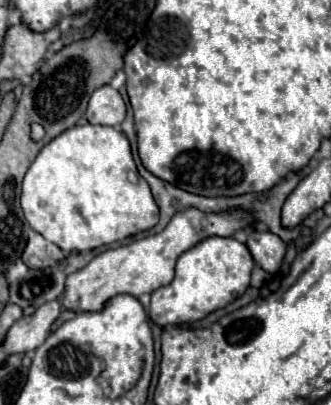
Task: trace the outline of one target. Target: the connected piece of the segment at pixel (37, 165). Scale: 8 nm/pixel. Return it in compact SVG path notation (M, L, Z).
M91 125L71 127L47 143L31 163L21 191L27 223L63 251L91 251L157 225L159 207L139 175L125 133Z

